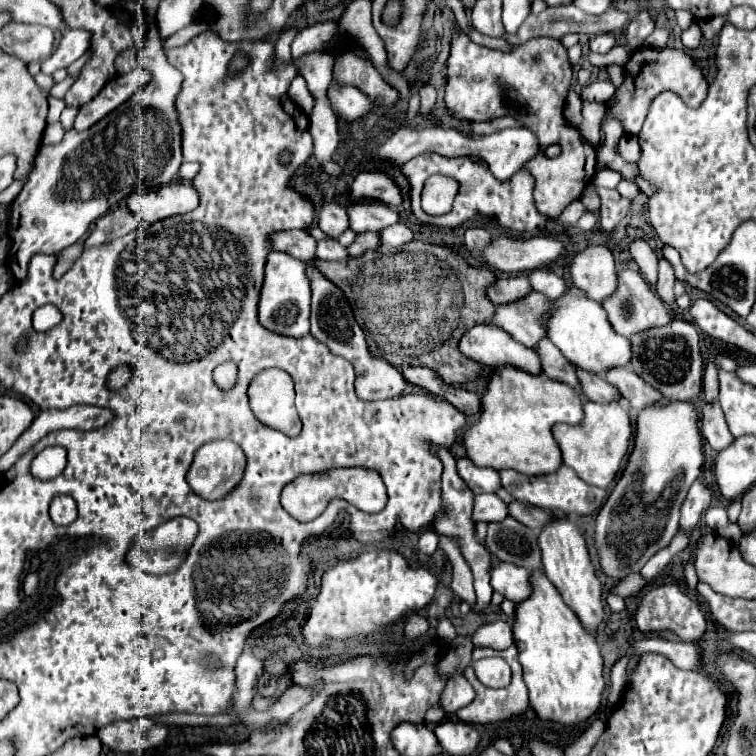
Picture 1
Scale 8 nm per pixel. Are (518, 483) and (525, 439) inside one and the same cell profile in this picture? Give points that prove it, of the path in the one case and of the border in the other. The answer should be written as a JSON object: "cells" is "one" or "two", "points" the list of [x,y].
{"cells":"two","points":[[498,471],[513,469],[528,475],[528,477],[535,477],[536,475],[556,472],[562,464]]}

